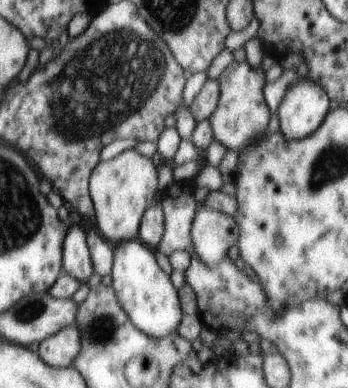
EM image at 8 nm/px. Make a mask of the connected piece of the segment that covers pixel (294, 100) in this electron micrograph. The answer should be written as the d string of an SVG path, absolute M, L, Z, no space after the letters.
M310 78L292 82L280 104L280 132L287 140L308 139L328 116L328 96Z

